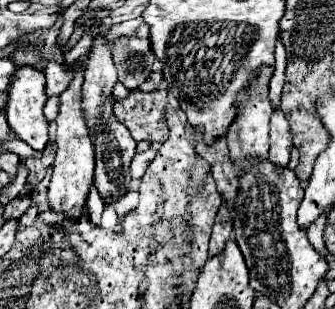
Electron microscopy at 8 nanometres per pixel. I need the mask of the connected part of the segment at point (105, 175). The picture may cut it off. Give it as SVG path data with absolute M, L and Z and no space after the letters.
M109 97L109 101L105 101L105 117L101 117L101 133L97 133L97 137L93 139L93 143L95 143L95 185L103 199L107 195L117 197L117 195L129 191L129 187L131 187L129 163L135 155L135 145L137 145L135 139L131 137L129 129L125 129L125 125L121 125L121 121L117 121L117 117L113 113L113 103L115 103L113 97Z

